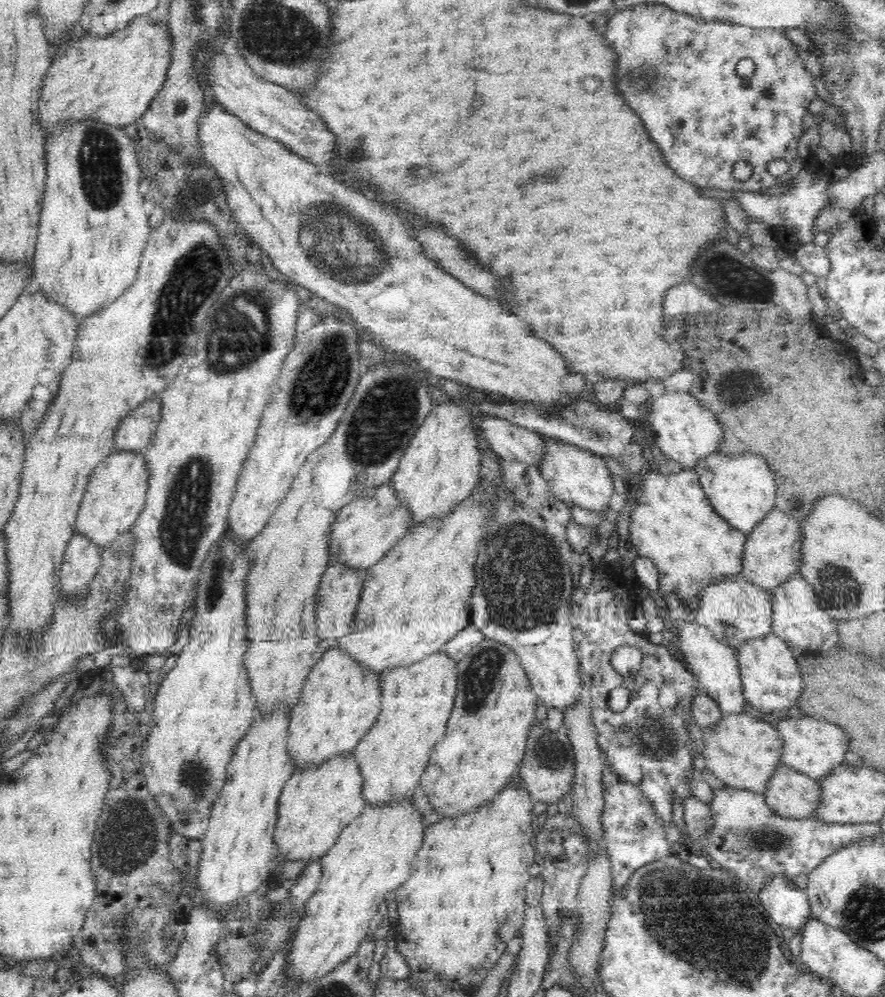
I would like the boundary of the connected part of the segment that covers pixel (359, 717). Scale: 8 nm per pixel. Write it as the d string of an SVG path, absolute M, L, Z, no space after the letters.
M333 642L312 668L300 692L300 700L294 706L288 730L288 750L292 758L296 758L300 766L306 766L324 762L340 752L350 752L376 722L380 706L381 674L369 670L338 646L338 642Z

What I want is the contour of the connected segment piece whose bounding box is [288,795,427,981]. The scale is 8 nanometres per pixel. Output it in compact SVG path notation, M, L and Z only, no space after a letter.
M406 798L381 803L368 803L362 814L356 820L349 822L340 833L334 846L320 858L322 878L318 890L307 900L304 909L306 916L296 930L296 938L288 958L294 978L315 979L328 974L345 959L356 952L360 941L367 935L373 916L378 913L378 906L384 901L384 896L397 889L408 880L408 876L416 870L414 860L424 844L424 814L414 808L414 798Z

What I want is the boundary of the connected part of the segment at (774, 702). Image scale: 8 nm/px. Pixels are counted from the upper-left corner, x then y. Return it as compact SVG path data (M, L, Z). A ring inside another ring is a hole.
M772 633L767 638L744 643L737 654L743 675L744 697L749 704L762 714L772 713L774 718L785 720L790 714L790 708L800 704L806 688L795 652L789 648L788 643Z

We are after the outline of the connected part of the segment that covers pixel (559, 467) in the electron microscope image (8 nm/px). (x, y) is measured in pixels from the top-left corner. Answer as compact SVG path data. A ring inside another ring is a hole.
M547 438L546 461L539 468L550 483L552 493L569 507L578 506L596 514L606 514L611 511L608 504L614 496L614 480L604 457L576 445Z

